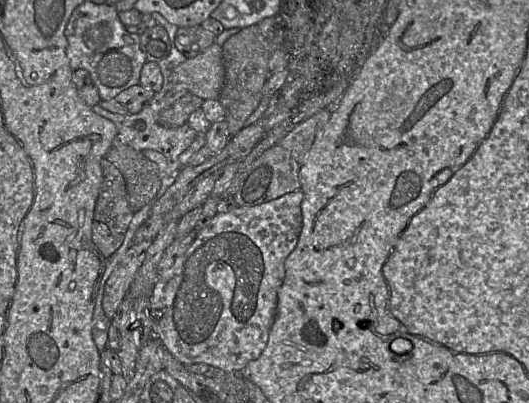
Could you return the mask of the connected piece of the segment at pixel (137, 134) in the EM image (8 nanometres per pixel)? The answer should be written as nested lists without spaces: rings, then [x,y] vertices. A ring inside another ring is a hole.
[[[154,96],[144,105],[143,109],[135,114],[121,115],[112,113],[101,107],[100,104],[91,106],[91,109],[97,114],[110,121],[117,127],[117,135],[113,140],[113,146],[127,145],[135,150],[155,150],[163,154],[167,159],[167,169],[164,175],[175,177],[182,168],[179,162],[179,155],[185,151],[194,141],[197,132],[193,130],[188,123],[177,128],[166,128],[158,123],[158,116],[161,110],[172,106],[180,97],[172,96],[166,98],[155,98]]]

